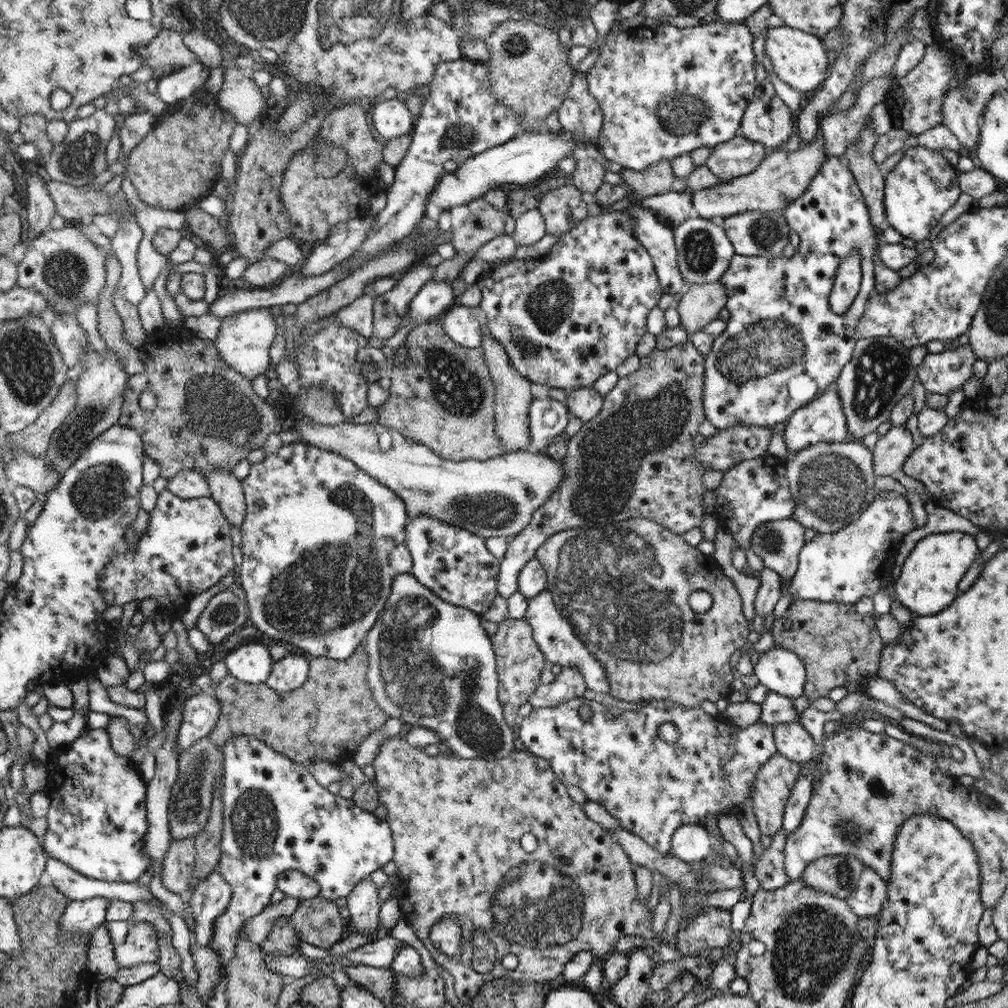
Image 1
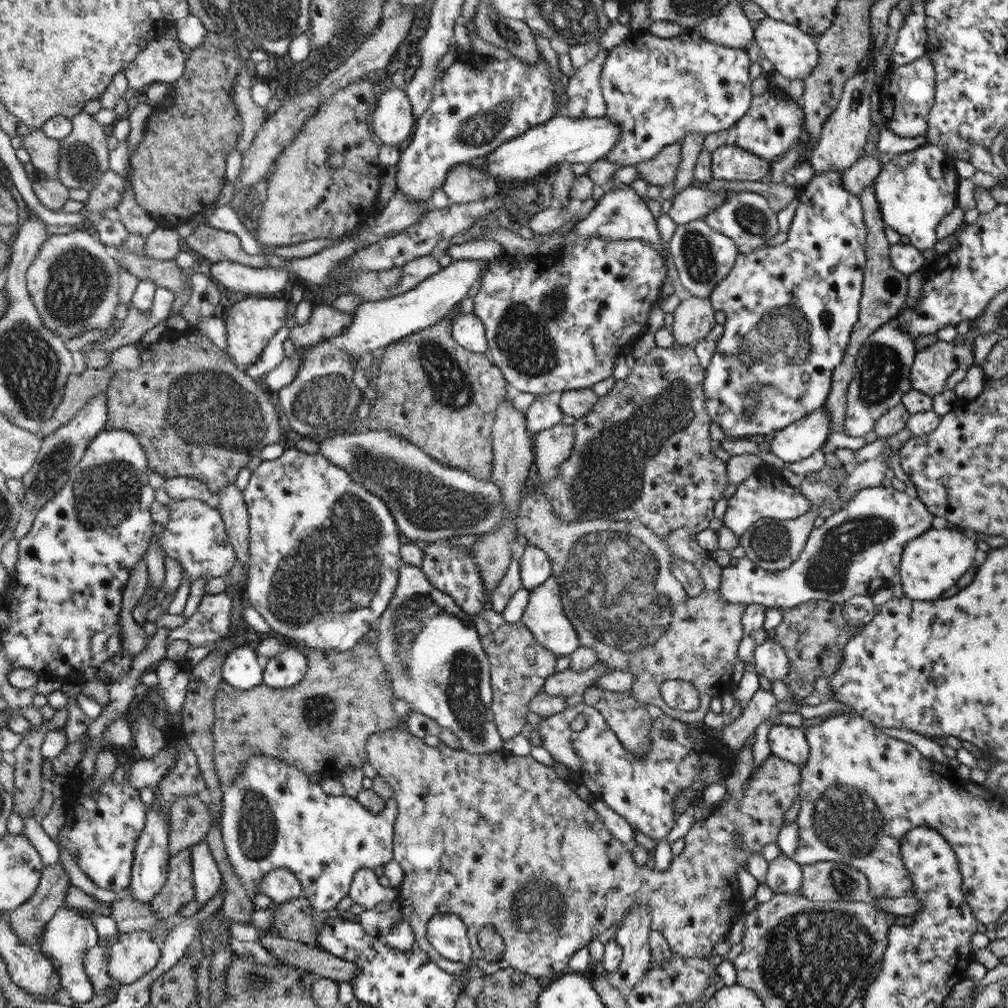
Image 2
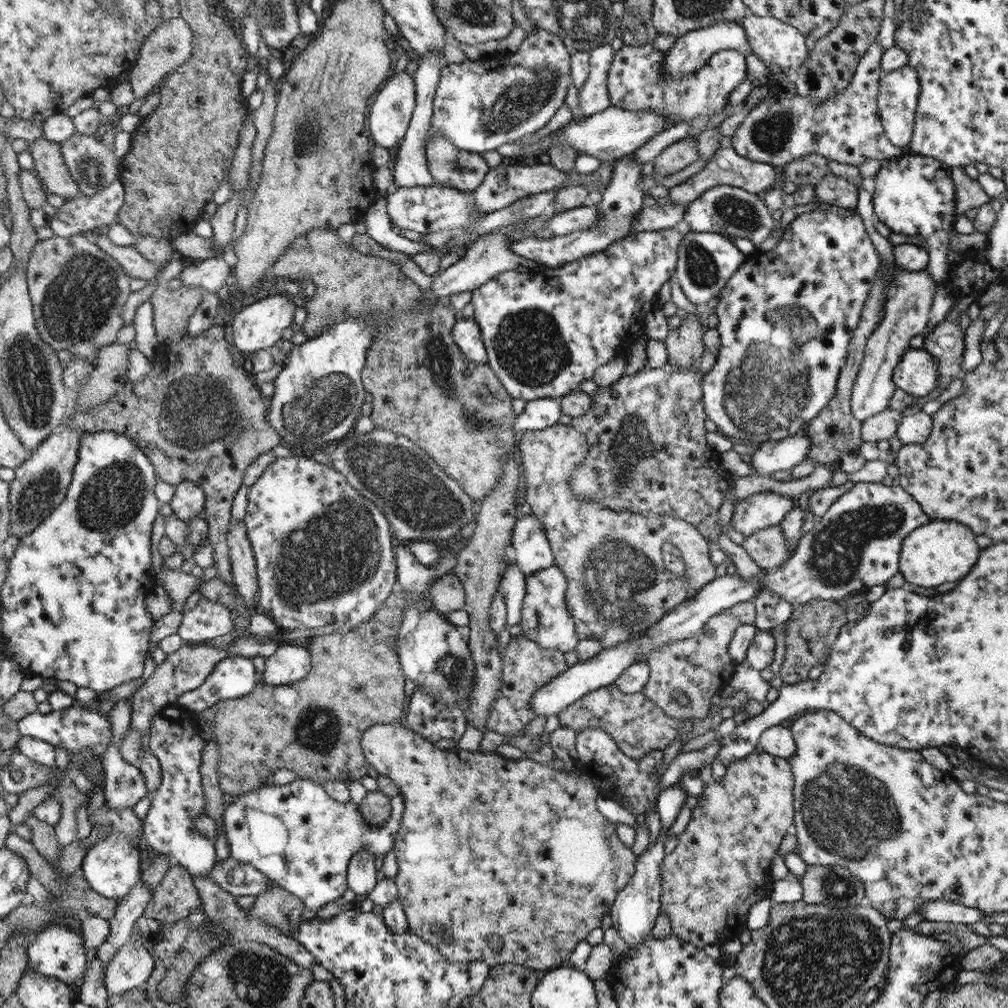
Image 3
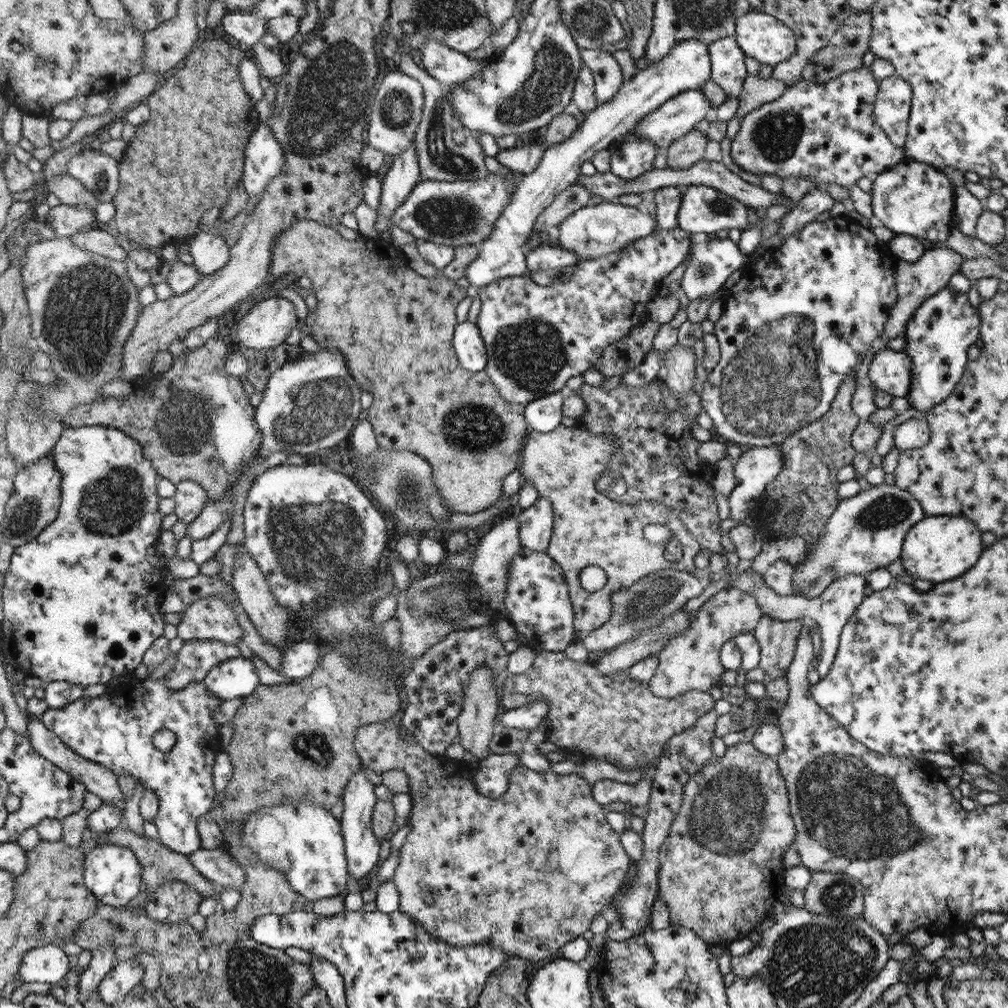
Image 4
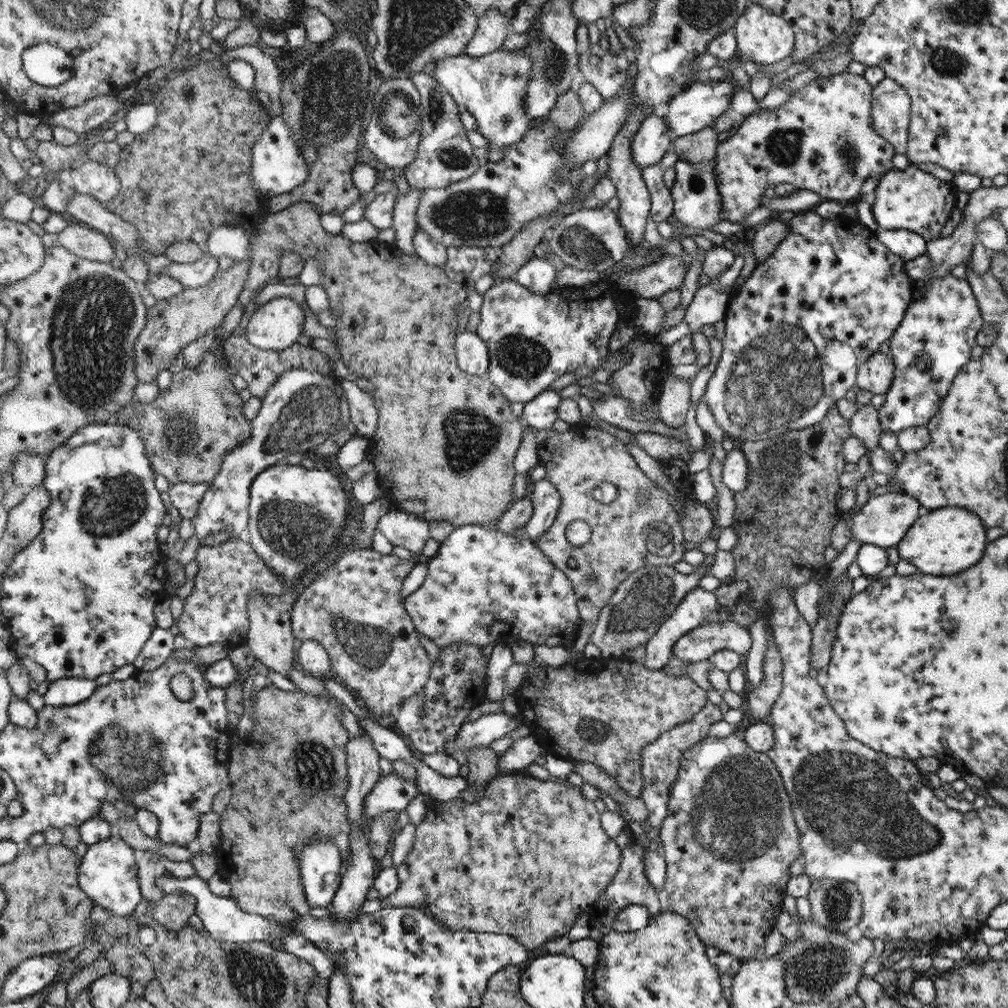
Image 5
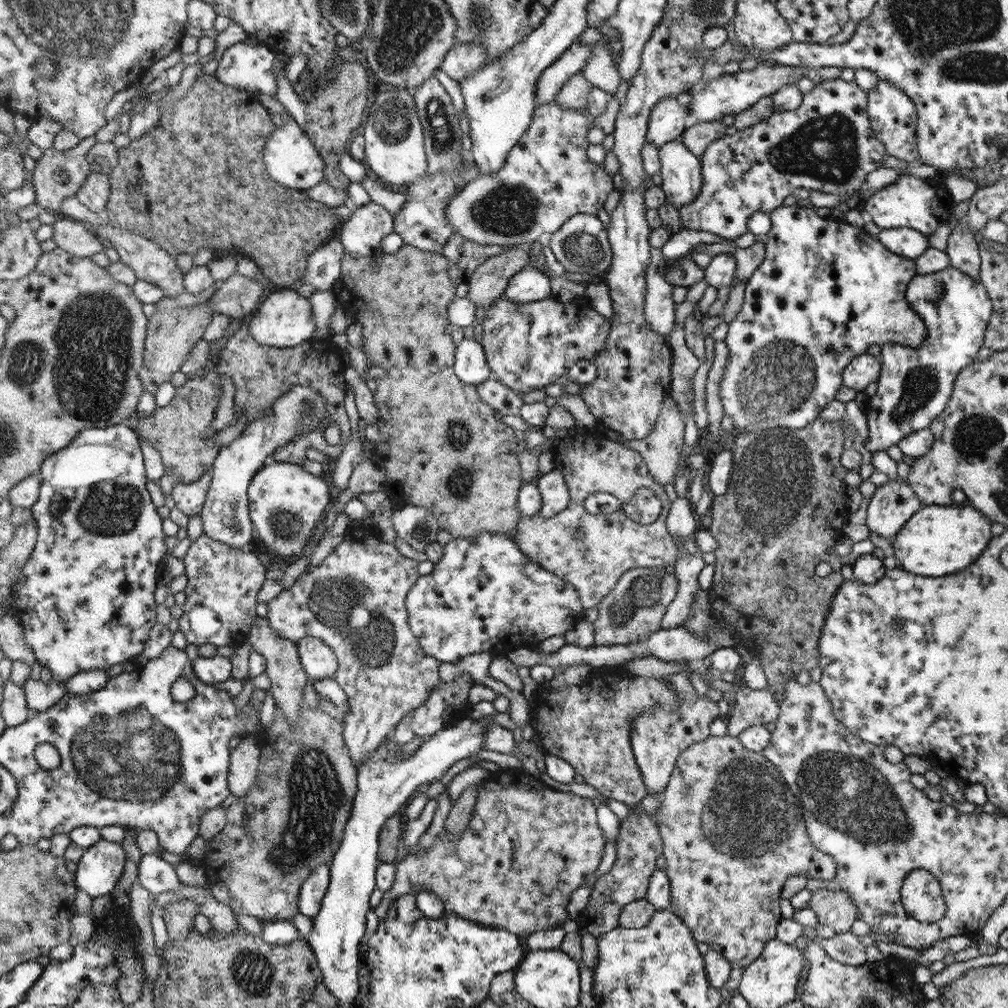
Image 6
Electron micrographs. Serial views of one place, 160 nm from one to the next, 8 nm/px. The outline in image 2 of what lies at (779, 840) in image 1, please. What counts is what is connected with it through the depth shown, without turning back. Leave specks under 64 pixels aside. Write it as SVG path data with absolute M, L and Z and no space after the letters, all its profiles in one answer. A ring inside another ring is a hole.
M782 852L769 863L765 883L775 894L799 893L803 886L802 865Z

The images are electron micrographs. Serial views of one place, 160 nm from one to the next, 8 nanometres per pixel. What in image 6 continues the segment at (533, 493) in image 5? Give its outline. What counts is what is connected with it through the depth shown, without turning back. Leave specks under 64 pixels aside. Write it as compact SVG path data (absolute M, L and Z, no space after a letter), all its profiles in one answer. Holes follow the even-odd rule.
M553 469L546 475L538 476L536 483L542 496L539 518L550 519L570 507L571 492L567 488L566 477L560 470Z

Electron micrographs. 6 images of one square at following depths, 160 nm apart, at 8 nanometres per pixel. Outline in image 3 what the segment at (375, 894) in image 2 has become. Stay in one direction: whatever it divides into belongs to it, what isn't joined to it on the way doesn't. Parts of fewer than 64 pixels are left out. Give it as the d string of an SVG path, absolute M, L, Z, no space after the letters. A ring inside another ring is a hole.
M366 849L358 852L350 862L347 871L347 888L353 890L356 895L369 894L376 886L376 868L374 860L376 856Z

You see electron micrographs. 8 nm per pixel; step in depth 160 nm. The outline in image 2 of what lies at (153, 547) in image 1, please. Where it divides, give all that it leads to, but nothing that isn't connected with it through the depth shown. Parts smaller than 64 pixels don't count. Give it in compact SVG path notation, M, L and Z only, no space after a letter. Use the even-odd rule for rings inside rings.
M180 500L168 503L169 519L162 525L164 531L158 536L157 550L164 549L166 556L180 562L182 579L192 583L199 578L210 580L226 577L236 560L235 549L231 544L225 521L219 510L210 508L200 500Z

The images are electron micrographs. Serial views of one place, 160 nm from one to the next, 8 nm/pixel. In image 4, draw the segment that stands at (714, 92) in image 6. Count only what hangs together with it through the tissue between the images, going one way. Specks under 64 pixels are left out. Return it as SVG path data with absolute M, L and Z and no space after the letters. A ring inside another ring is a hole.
M702 90L680 92L677 96L664 102L662 106L648 112L635 128L625 134L625 138L644 137L655 142L659 147L668 147L671 142L690 132L703 118L707 118L709 115L713 115L713 110Z

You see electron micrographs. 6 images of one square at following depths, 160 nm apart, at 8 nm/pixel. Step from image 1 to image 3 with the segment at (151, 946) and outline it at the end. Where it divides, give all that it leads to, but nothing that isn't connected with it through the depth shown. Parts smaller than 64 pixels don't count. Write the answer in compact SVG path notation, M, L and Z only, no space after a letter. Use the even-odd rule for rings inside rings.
M133 942L124 944L106 965L104 985L107 993L121 995L131 988L145 986L154 967L154 957L146 948Z

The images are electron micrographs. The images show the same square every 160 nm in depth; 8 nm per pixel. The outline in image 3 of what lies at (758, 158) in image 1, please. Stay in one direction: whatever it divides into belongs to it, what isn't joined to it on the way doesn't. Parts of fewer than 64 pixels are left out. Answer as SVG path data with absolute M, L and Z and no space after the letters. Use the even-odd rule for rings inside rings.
M723 144L708 161L701 172L692 175L687 181L672 187L669 190L667 202L673 204L688 204L696 200L705 190L716 185L730 185L746 189L748 192L764 194L775 187L779 181L780 170L766 163L754 162L738 156L738 153L729 144Z

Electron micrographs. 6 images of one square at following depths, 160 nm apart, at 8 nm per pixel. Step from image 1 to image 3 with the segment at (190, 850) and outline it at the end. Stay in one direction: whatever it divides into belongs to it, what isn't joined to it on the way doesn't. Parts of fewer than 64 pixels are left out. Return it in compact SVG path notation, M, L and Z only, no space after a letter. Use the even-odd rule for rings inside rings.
M173 863L156 886L143 917L170 926L202 908L202 898L191 873Z

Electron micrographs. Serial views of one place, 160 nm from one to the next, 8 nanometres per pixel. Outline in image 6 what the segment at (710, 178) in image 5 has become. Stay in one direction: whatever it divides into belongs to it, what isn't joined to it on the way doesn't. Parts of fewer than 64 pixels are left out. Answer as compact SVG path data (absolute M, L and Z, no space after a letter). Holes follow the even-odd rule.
M674 140L659 148L659 159L659 174L662 176L661 186L666 202L679 209L698 199L704 184L700 157L680 140Z

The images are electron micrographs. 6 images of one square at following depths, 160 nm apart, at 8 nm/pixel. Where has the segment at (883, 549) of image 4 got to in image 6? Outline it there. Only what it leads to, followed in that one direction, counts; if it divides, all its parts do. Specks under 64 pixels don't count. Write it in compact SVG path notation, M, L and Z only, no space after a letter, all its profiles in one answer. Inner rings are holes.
M886 481L868 504L865 523L870 532L893 539L924 505L908 481Z

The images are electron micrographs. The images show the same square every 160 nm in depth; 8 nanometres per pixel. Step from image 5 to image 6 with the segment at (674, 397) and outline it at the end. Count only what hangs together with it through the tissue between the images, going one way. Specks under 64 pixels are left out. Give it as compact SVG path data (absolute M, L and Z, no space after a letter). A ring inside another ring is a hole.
M669 396L666 400L663 400L663 410L660 411L659 423L656 424L655 432L652 432L651 436L643 440L636 440L636 442L628 440L624 447L628 446L628 448L638 452L646 462L651 476L664 486L669 482L673 482L674 477L679 472L678 468L680 466L678 465L682 454L681 448L685 440L685 426L686 420L681 414L677 402L673 399L673 396Z

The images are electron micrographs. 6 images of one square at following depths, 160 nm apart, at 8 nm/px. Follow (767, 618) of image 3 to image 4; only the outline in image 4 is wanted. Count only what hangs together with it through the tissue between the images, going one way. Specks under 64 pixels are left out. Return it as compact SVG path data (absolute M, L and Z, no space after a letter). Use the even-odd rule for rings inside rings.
M748 566L740 577L736 577L732 582L732 586L754 596L764 615L781 621L808 618L813 624L819 625L822 630L823 650L817 671L819 676L823 677L831 669L843 627L847 624L852 614L856 612L858 605L864 600L864 586L867 584L867 575L846 574L846 576L834 579L820 596L811 599L804 596L804 594L780 596L769 586L766 586L763 578L764 575L755 574Z

